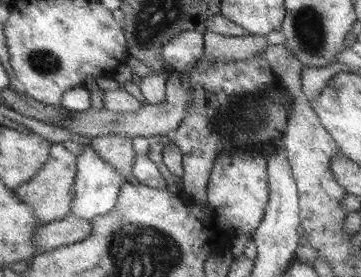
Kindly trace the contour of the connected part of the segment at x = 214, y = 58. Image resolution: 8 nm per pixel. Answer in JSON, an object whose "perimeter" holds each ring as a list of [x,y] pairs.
{"perimeter":[[[216,32],[204,33],[204,60],[210,62],[231,62],[247,60],[252,56],[264,55],[269,42],[265,37],[245,35],[242,37],[223,36]]]}

